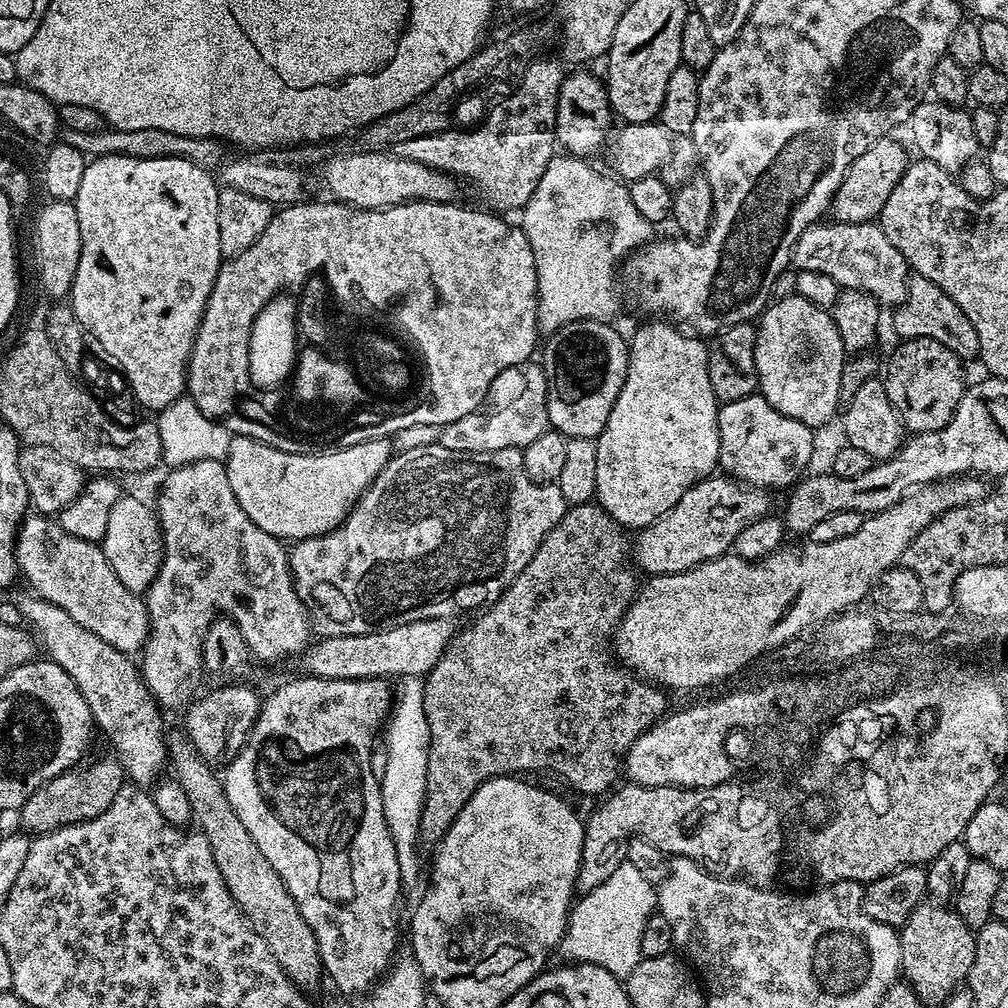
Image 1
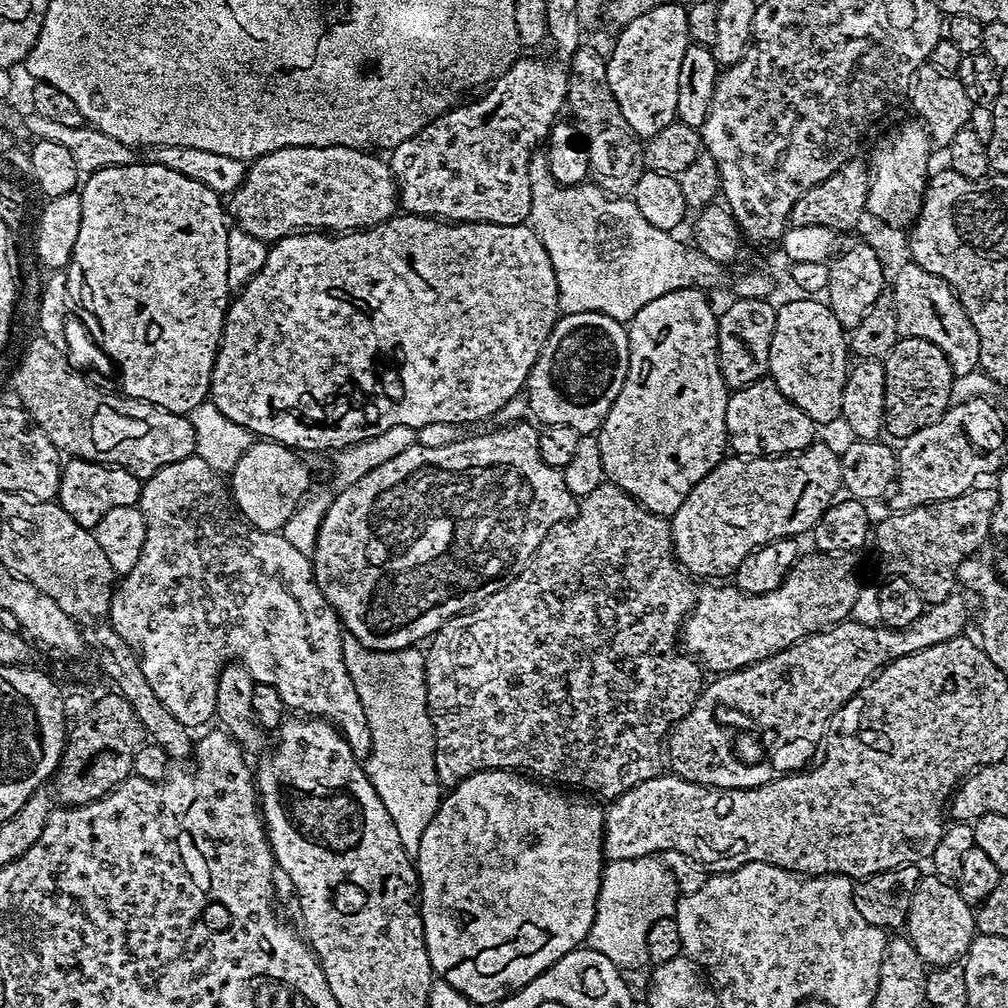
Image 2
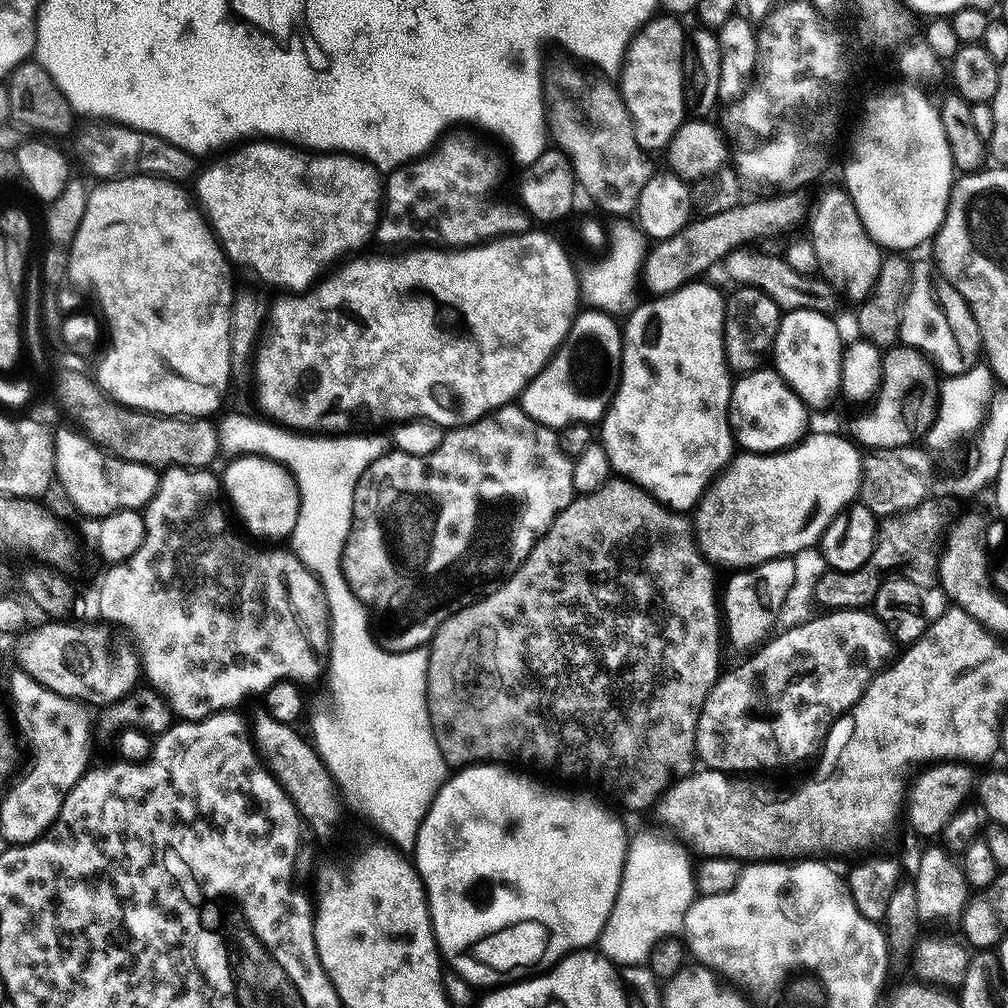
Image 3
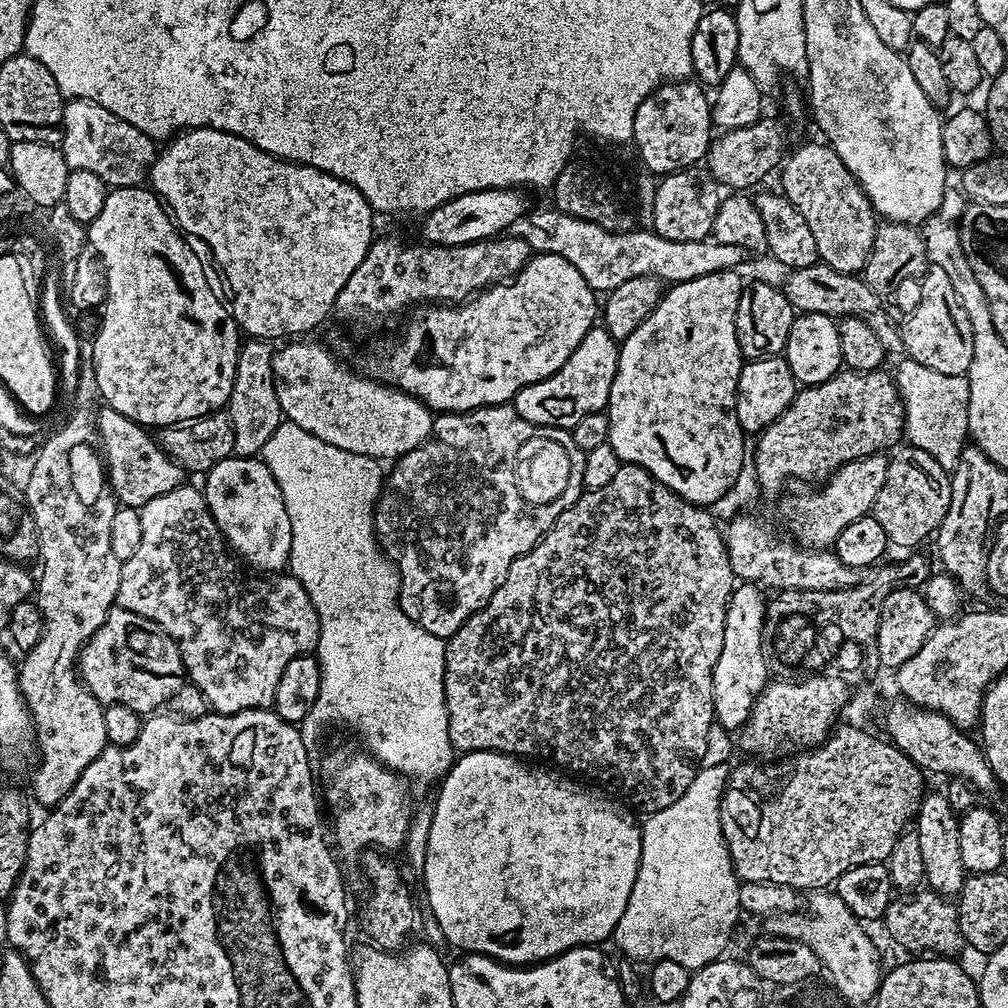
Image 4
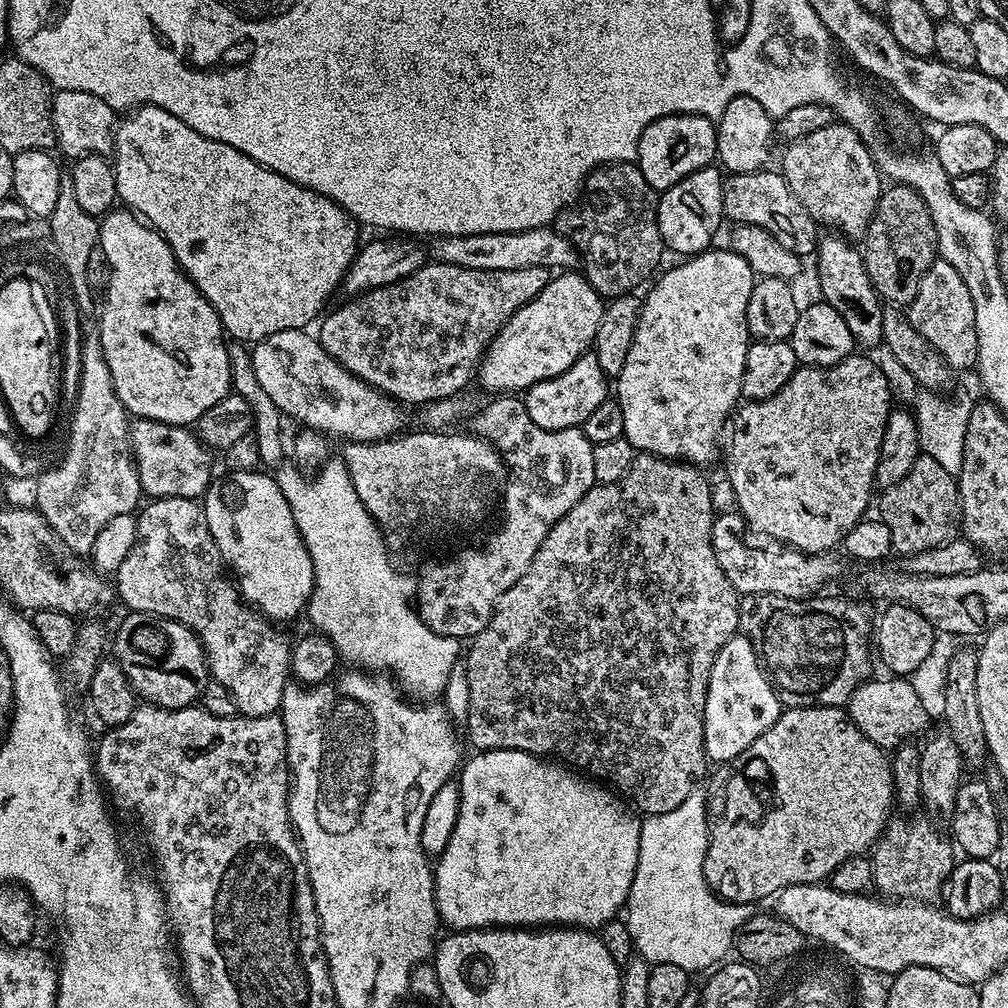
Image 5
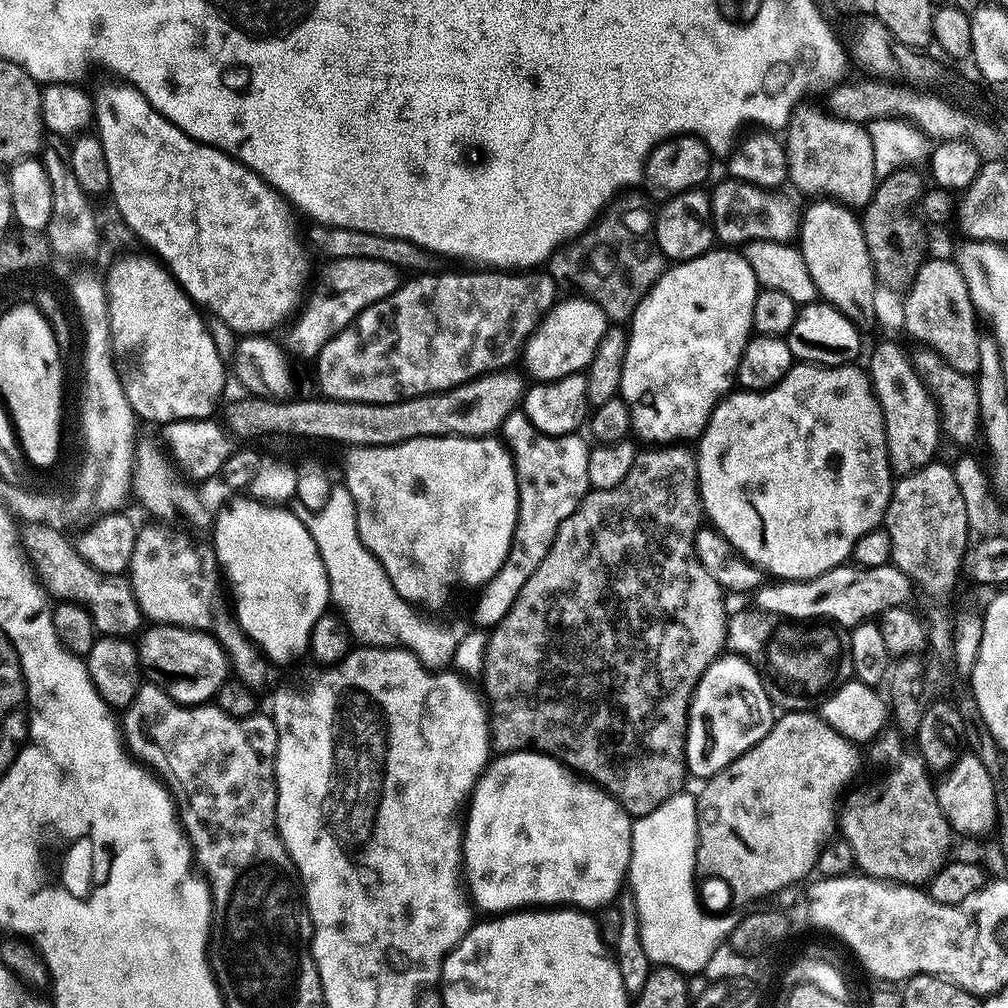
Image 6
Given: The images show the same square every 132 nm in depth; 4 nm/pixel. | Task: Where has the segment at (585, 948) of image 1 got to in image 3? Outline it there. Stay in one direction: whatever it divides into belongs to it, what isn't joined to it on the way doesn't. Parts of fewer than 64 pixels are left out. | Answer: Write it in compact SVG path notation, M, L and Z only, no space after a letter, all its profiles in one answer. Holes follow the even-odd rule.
M656 832L631 837L618 898L598 941L599 951L617 966L644 964L659 940L685 931L688 908L698 891L689 849L676 840Z

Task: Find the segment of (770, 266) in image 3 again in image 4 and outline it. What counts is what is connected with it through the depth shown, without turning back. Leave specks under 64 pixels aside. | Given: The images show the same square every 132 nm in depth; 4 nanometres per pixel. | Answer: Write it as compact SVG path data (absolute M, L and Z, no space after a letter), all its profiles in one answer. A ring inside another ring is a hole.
M819 262L812 264L809 268L789 271L787 275L788 285L783 285L782 291L797 313L813 312L814 314L826 314L833 318L845 316L860 318L872 327L874 334L878 334L878 342L882 342L885 357L900 358L905 355L898 324L888 318L882 306L881 297L874 294L870 286L859 275L845 274Z

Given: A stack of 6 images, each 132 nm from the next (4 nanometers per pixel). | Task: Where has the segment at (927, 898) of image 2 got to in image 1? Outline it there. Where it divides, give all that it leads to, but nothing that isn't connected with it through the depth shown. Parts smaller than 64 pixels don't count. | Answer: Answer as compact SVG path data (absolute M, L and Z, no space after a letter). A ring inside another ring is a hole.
M925 902L910 914L898 935L903 979L912 985L925 1005L943 1005L948 996L967 981L970 966L974 966L976 932L968 928L951 907Z

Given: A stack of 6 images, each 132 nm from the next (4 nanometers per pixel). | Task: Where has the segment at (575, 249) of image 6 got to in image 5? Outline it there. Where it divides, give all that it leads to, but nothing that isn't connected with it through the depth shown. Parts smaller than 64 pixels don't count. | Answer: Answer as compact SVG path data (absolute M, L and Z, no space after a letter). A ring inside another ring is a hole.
M625 162L623 164L601 164L599 168L595 168L584 180L582 195L579 197L578 203L575 206L560 209L554 221L554 229L562 236L565 236L579 253L579 259L582 261L583 275L588 281L588 285L597 292L601 298L611 298L613 296L627 296L633 291L632 287L639 282L640 276L636 272L620 272L623 268L652 268L660 260L660 255L665 255L666 249L664 240L660 236L658 230L658 218L656 217L656 201L658 199L657 189L652 188L646 182L646 178L642 178L642 170L635 162Z

